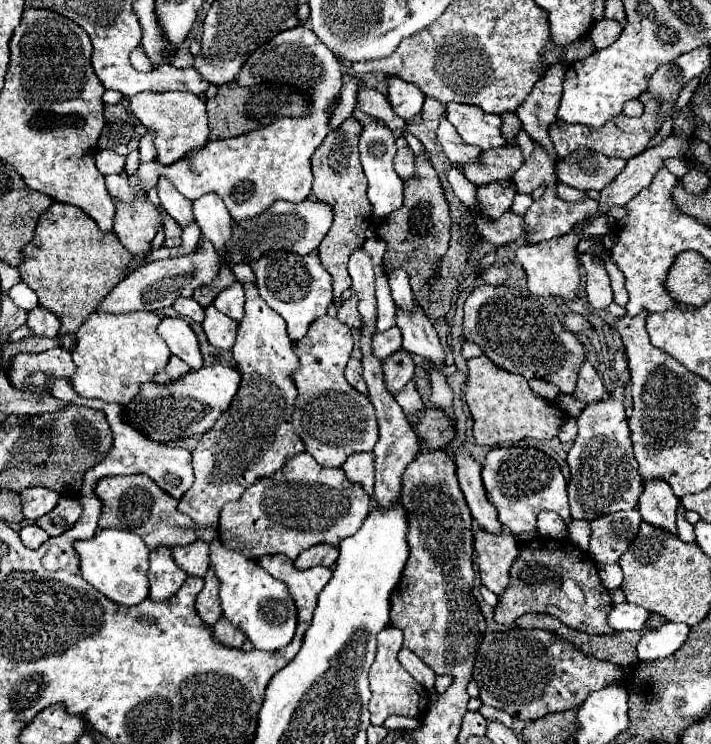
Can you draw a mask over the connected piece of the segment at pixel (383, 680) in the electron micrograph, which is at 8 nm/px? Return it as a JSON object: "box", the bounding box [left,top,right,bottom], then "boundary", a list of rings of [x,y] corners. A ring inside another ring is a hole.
{"box":[369,625,423,725],"boundary":[[[387,625],[379,633],[379,653],[375,657],[375,665],[371,665],[369,671],[369,683],[371,683],[371,701],[369,701],[369,711],[371,711],[371,723],[373,725],[383,725],[383,721],[389,715],[407,715],[419,719],[423,709],[421,709],[421,691],[419,683],[403,669],[403,665],[397,661],[397,653],[403,645],[403,633],[395,629],[393,625]]]}

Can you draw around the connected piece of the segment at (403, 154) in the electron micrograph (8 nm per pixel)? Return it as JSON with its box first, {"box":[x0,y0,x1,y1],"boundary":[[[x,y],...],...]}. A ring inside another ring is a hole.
{"box":[395,135,415,181],"boundary":[[[403,135],[397,137],[397,147],[399,147],[399,151],[395,155],[395,171],[403,181],[407,181],[407,179],[415,177],[415,157]]]}

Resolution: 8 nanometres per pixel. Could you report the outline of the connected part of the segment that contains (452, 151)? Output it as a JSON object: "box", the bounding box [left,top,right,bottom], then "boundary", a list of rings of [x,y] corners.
{"box":[437,119,481,169],"boundary":[[[441,119],[439,127],[437,127],[437,139],[439,139],[445,155],[449,157],[451,165],[453,167],[459,167],[459,169],[465,163],[475,161],[479,157],[479,153],[481,153],[479,147],[465,143],[447,119]]]}

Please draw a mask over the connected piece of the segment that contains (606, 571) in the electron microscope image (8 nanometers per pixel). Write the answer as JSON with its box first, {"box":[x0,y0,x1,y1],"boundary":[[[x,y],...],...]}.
{"box":[597,563,623,591],"boundary":[[[597,563],[597,573],[599,573],[599,579],[601,579],[605,589],[611,591],[611,589],[617,589],[621,585],[623,573],[621,573],[621,567],[617,563],[613,563],[613,565]]]}

